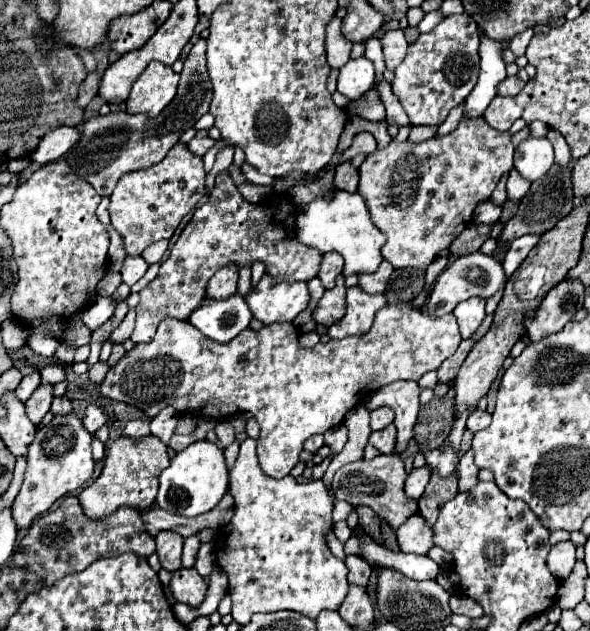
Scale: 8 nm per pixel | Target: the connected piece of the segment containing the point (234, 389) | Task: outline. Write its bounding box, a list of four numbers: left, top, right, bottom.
[101,303,461,479]

